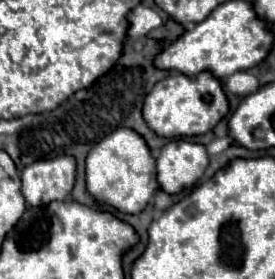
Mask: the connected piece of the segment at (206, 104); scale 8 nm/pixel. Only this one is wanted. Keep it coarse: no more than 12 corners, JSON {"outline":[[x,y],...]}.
{"outline":[[173,72],[143,104],[165,138],[199,136],[229,112],[213,72]]}

